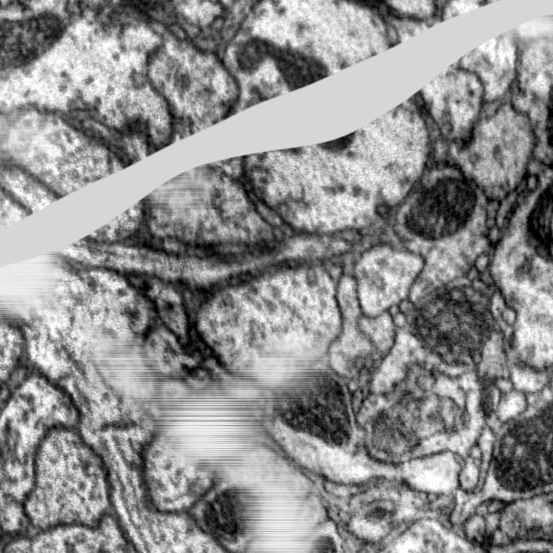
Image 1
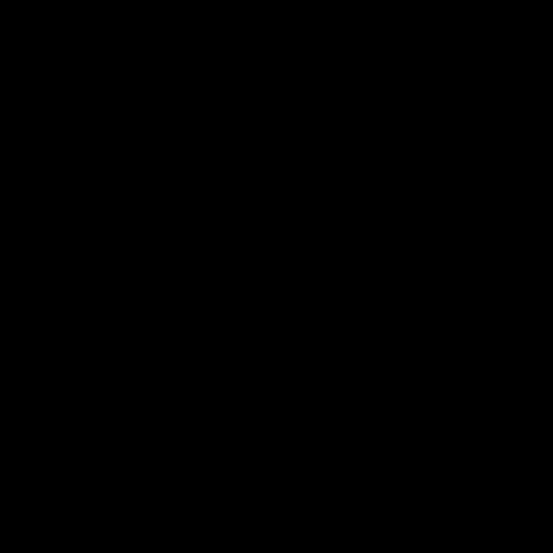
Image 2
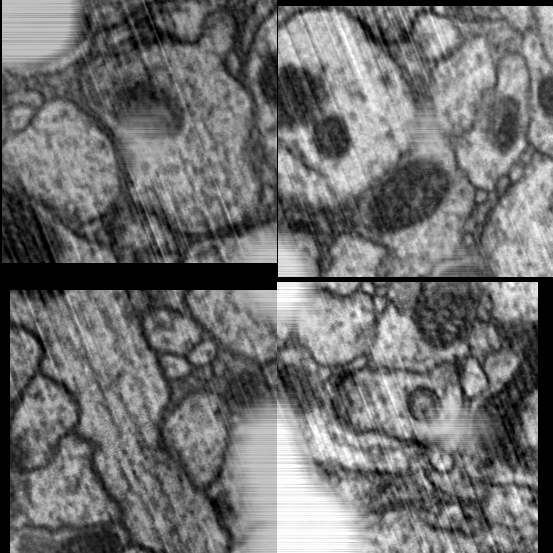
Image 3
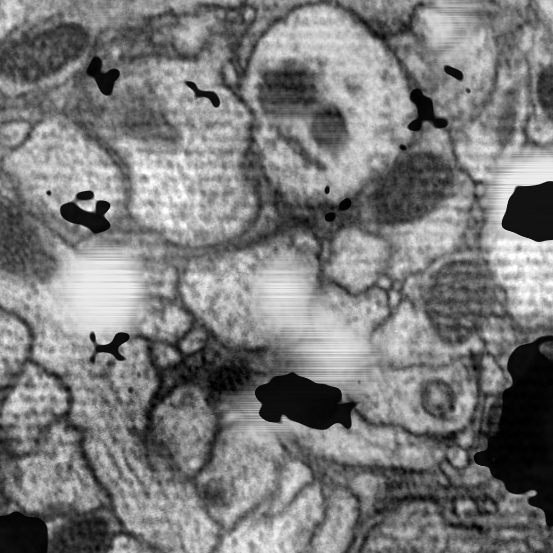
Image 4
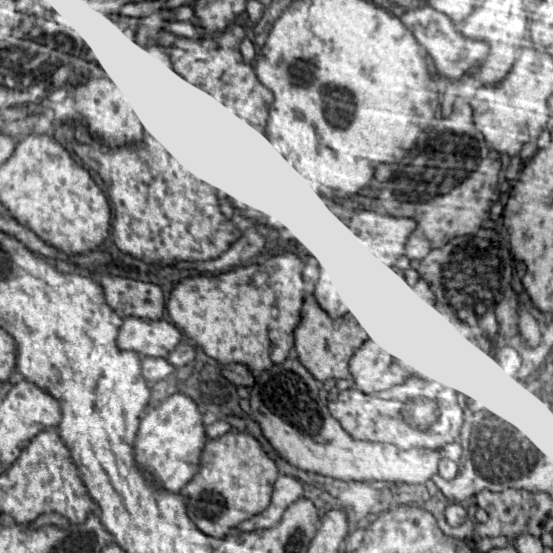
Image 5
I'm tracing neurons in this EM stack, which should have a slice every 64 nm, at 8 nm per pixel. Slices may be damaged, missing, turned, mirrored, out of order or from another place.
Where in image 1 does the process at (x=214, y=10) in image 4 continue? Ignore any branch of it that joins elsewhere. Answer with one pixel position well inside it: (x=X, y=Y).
(x=202, y=8)

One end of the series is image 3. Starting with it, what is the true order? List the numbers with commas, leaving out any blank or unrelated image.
3, 4, 5, 1

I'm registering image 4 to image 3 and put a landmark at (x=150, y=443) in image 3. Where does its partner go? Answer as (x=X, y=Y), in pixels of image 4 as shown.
(x=141, y=430)

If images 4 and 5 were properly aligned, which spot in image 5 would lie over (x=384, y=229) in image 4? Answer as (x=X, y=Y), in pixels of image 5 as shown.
(x=398, y=213)

